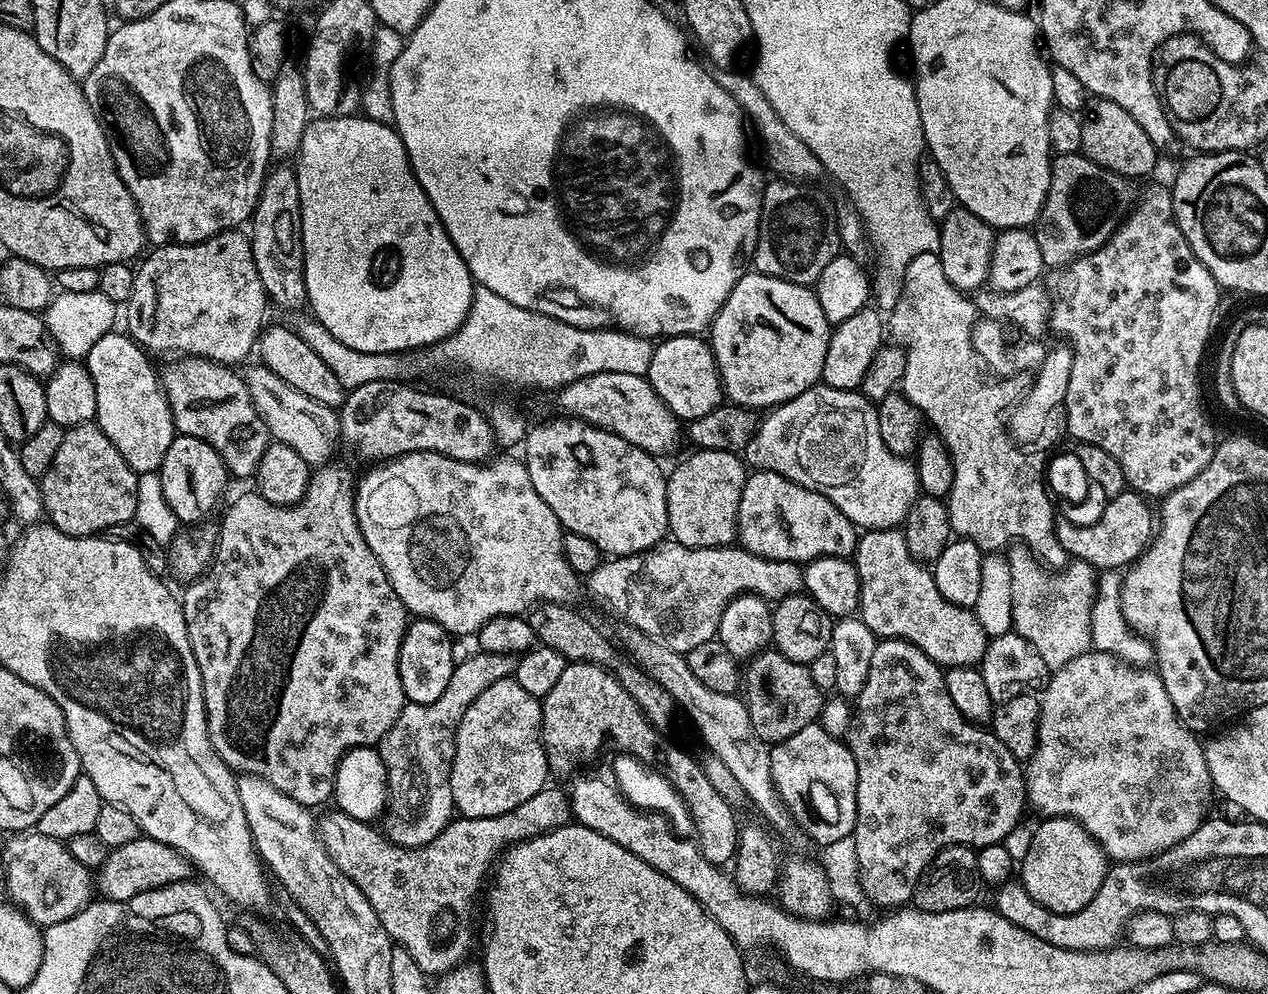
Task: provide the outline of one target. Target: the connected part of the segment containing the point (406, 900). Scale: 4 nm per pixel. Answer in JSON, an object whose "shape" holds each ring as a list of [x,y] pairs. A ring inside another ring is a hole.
{"shape":[[[545,786],[538,790],[534,798],[526,798],[522,806],[514,806],[514,810],[506,810],[506,814],[490,818],[453,818],[440,831],[438,838],[420,848],[399,848],[383,831],[376,829],[375,832],[369,821],[350,818],[339,810],[332,810],[325,820],[320,820],[318,831],[332,861],[342,870],[342,874],[346,874],[346,878],[350,878],[350,882],[354,882],[354,886],[358,886],[358,890],[362,890],[370,906],[374,906],[374,914],[378,914],[378,922],[382,922],[393,945],[406,949],[410,958],[414,958],[414,962],[429,977],[439,978],[463,961],[460,959],[467,954],[472,944],[472,907],[476,904],[480,883],[484,875],[486,880],[497,856],[507,846],[561,828],[573,819],[565,789],[563,792],[560,788],[552,787]]]}

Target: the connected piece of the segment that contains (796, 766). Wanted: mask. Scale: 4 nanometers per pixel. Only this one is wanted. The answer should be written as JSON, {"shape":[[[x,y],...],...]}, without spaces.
{"shape":[[[819,722],[806,726],[782,743],[771,745],[770,770],[781,798],[808,840],[825,846],[852,835],[858,770],[854,754],[841,737],[830,735]]]}

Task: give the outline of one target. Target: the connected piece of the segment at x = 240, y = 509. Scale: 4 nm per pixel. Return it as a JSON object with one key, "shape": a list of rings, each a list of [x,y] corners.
{"shape":[[[320,466],[311,473],[306,494],[297,504],[266,502],[255,490],[244,492],[228,508],[224,521],[218,524],[216,554],[208,565],[207,573],[193,580],[182,592],[182,607],[186,618],[186,630],[194,658],[204,687],[204,709],[208,719],[208,737],[216,753],[228,767],[240,774],[261,776],[270,786],[290,794],[294,802],[305,808],[315,809],[315,804],[324,804],[333,799],[336,790],[336,768],[340,759],[352,748],[379,745],[380,740],[394,726],[398,714],[406,703],[400,677],[400,640],[410,623],[410,613],[402,598],[394,594],[386,570],[378,558],[366,546],[356,517],[356,498],[353,485],[344,481],[344,476],[333,466]]]}

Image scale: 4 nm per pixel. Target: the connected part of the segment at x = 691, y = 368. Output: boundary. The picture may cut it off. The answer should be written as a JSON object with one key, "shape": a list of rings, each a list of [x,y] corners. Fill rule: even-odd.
{"shape":[[[696,334],[661,339],[653,347],[646,377],[654,386],[658,398],[662,398],[668,409],[684,422],[702,418],[722,404],[720,371],[716,369],[711,343],[700,339],[704,338]]]}

